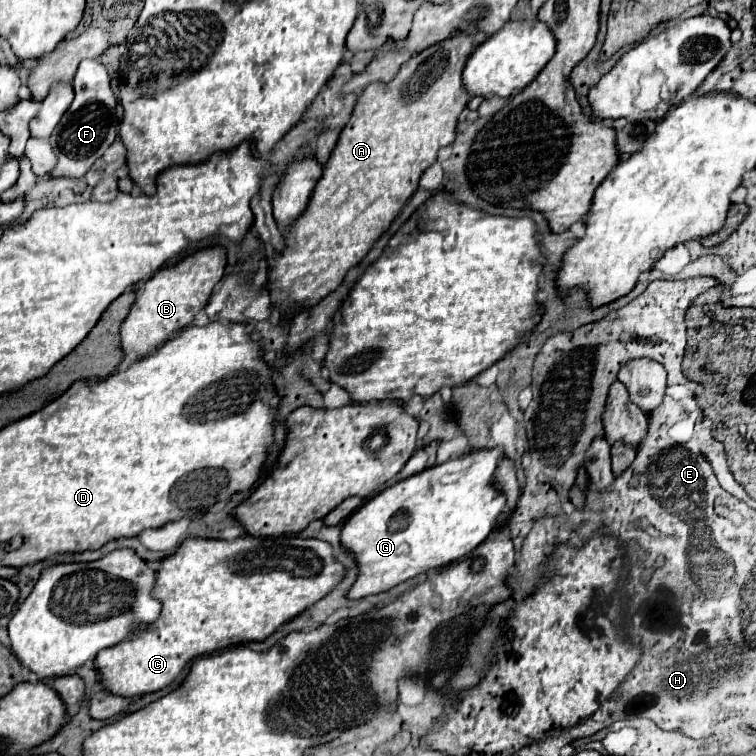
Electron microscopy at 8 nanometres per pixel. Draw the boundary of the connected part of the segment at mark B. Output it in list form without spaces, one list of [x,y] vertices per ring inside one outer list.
[[[220,245],[198,249],[186,255],[176,265],[160,269],[152,279],[144,283],[142,293],[136,297],[126,321],[122,323],[122,349],[126,355],[136,353],[138,359],[146,357],[160,345],[164,345],[172,335],[180,333],[194,315],[208,303],[212,289],[222,279],[226,267],[226,249]]]

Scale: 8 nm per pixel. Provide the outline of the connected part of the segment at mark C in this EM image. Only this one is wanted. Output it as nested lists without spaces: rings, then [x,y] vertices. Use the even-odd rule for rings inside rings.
[[[242,535],[234,541],[212,541],[212,539],[184,539],[178,549],[162,559],[162,565],[156,569],[156,585],[154,585],[154,595],[158,597],[158,601],[162,601],[162,613],[158,615],[158,621],[154,621],[154,625],[146,625],[146,629],[138,629],[138,633],[134,633],[134,637],[128,637],[128,641],[124,641],[122,645],[114,645],[114,649],[104,649],[102,653],[98,653],[98,657],[94,657],[94,669],[100,673],[100,683],[106,691],[118,695],[118,697],[134,697],[134,695],[144,695],[144,693],[154,693],[160,691],[164,687],[168,687],[184,669],[184,665],[188,665],[190,661],[202,657],[202,655],[210,655],[218,649],[226,649],[228,645],[238,645],[238,643],[248,643],[248,641],[264,641],[268,635],[272,635],[282,623],[294,619],[296,615],[300,615],[302,611],[306,611],[310,605],[314,605],[316,601],[320,601],[324,595],[328,595],[338,581],[344,577],[344,567],[334,561],[332,557],[332,547],[326,541],[318,541],[318,539],[302,539],[302,537],[250,537],[250,535]]]

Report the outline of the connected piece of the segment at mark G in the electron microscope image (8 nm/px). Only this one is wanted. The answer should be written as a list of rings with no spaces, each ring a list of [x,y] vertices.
[[[494,447],[448,459],[442,465],[428,467],[404,481],[398,481],[396,485],[384,489],[380,495],[370,497],[358,511],[354,511],[348,521],[344,521],[340,533],[342,547],[354,555],[358,565],[358,577],[348,589],[346,597],[362,599],[388,591],[410,577],[426,573],[430,569],[446,567],[474,551],[490,535],[500,511],[506,505],[506,497],[490,485],[502,453],[502,447]]]

